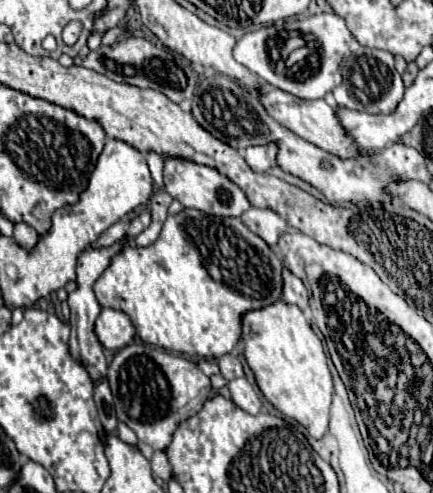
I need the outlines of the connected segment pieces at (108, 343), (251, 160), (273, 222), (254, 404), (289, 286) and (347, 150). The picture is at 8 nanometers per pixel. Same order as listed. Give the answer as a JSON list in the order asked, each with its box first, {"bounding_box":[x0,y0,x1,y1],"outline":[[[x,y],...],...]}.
[{"bounding_box":[95,308,135,350],"outline":[[[101,308],[101,314],[95,320],[95,334],[103,348],[121,350],[135,338],[135,328],[129,322],[129,316],[121,310]]]},{"bounding_box":[245,142,277,172],"outline":[[[269,142],[265,146],[249,146],[245,148],[245,160],[255,172],[267,172],[267,168],[277,166],[277,144]]]},{"bounding_box":[241,208,289,244],"outline":[[[249,208],[245,214],[241,214],[241,220],[253,234],[261,236],[267,244],[277,244],[279,236],[289,230],[287,222],[279,218],[273,210],[263,210],[263,208]]]},{"bounding_box":[229,378,261,414],"outline":[[[233,378],[229,382],[229,392],[231,392],[231,400],[239,408],[243,408],[249,414],[259,414],[261,400],[259,400],[257,392],[253,390],[253,386],[245,378]]]},{"bounding_box":[281,268,309,310],"outline":[[[287,268],[283,270],[283,294],[281,294],[281,298],[285,302],[289,302],[289,304],[299,306],[301,310],[305,310],[309,306],[309,292],[307,292],[307,288]]]},{"bounding_box":[257,82,359,158],"outline":[[[265,82],[257,90],[257,98],[265,106],[267,114],[273,120],[277,120],[281,126],[289,128],[297,136],[305,138],[307,142],[313,142],[315,146],[319,146],[319,148],[323,148],[323,150],[327,150],[339,158],[349,158],[349,156],[359,154],[359,148],[345,134],[345,130],[343,130],[343,126],[335,114],[335,108],[329,106],[325,100],[303,100],[303,98],[297,98],[293,94],[285,94],[283,90],[277,90],[275,86],[265,84]]]}]

